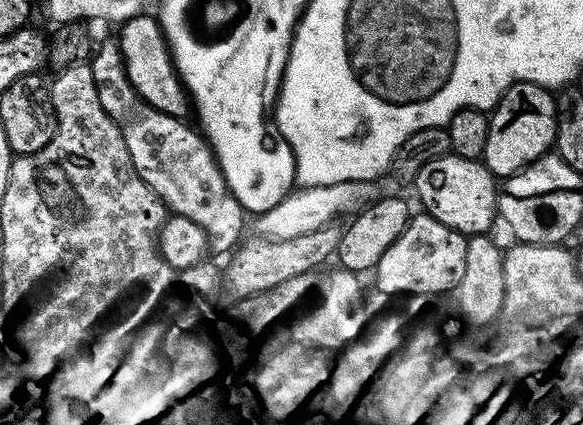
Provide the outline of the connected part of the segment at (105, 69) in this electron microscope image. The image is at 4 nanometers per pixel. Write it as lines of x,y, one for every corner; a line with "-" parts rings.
115,39
104,40
101,44
99,41
98,47
91,53
90,63
102,110
106,110
118,130
122,130
126,150
130,150
134,170
138,170
142,182
160,196
169,213
188,218
204,228
212,252
231,253
241,243
246,213
238,198
234,198
211,144
193,125
192,129
184,124
188,122
181,117
145,104
130,82

